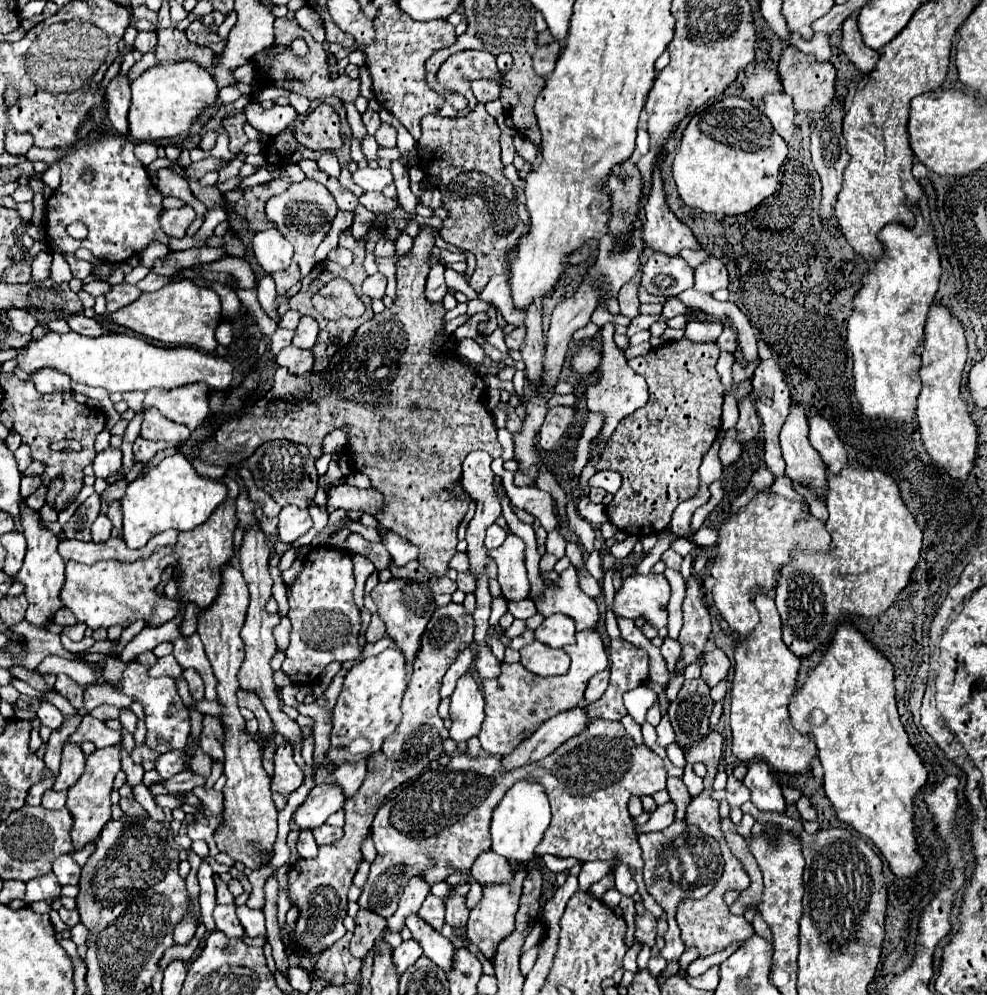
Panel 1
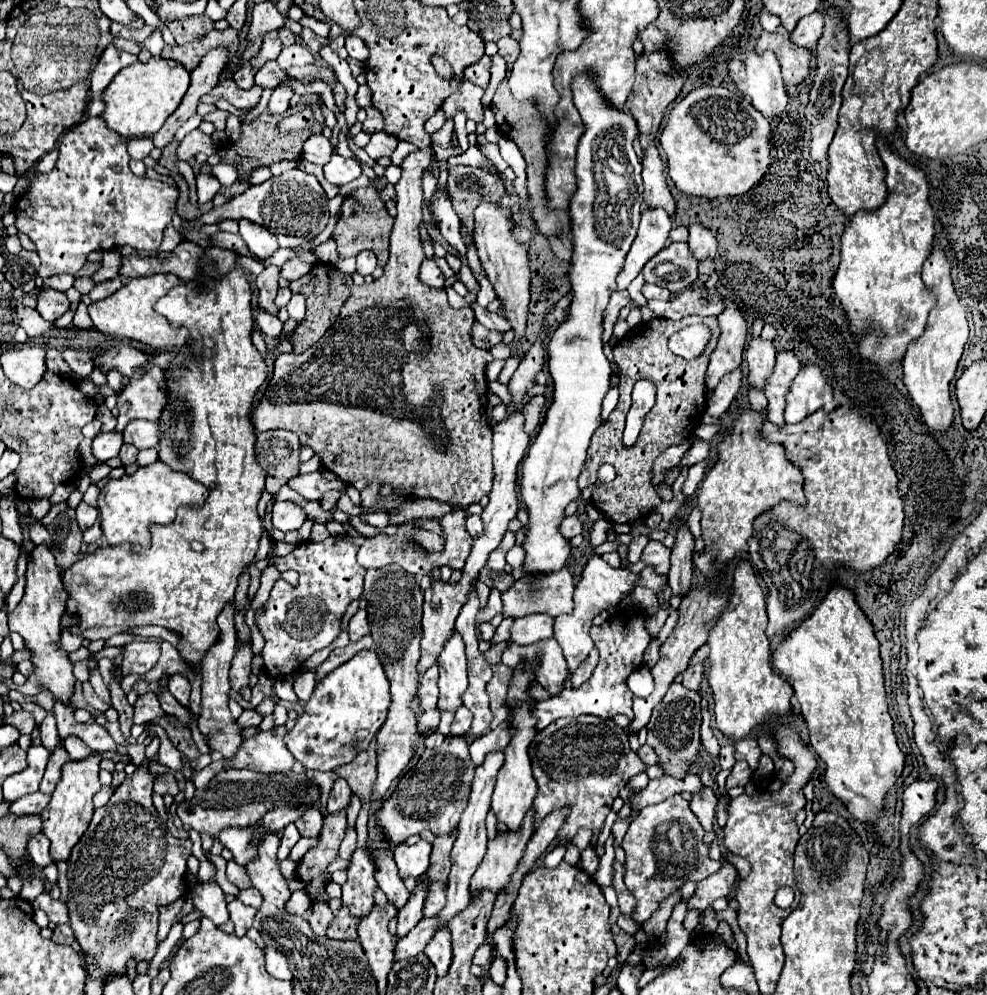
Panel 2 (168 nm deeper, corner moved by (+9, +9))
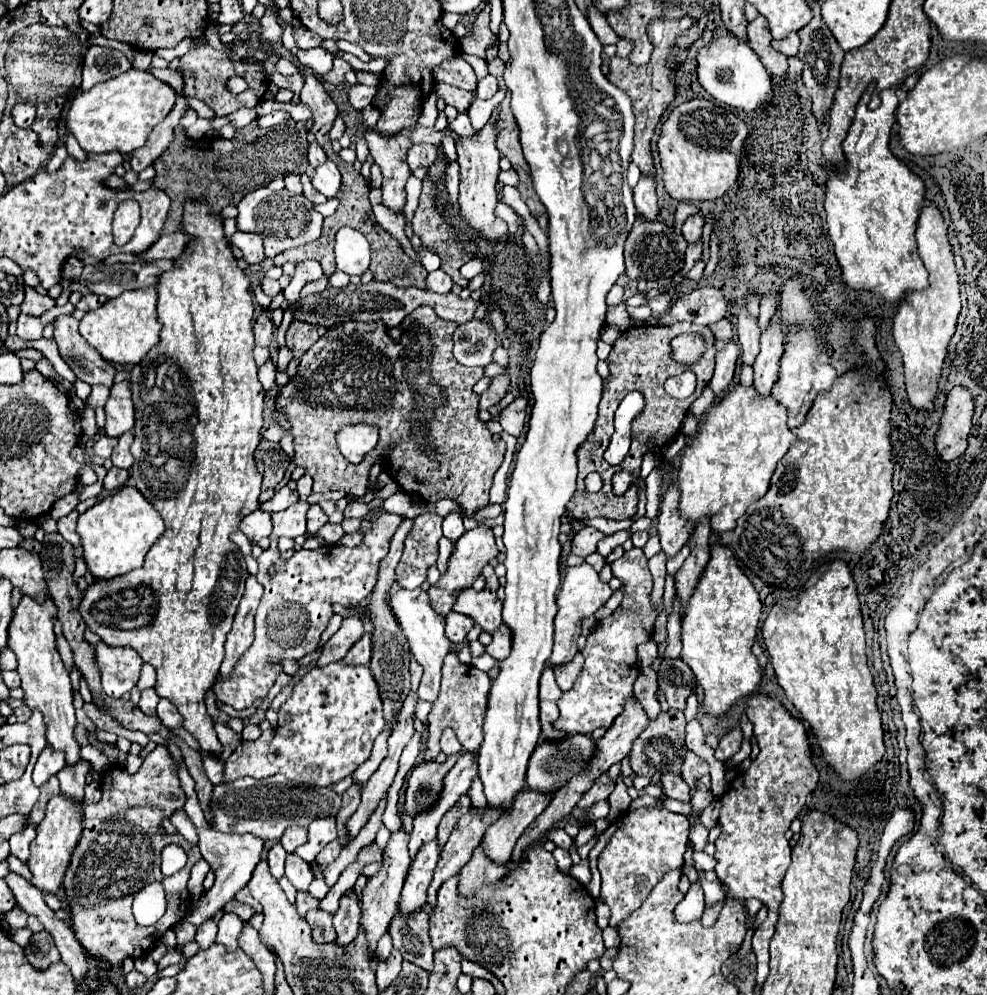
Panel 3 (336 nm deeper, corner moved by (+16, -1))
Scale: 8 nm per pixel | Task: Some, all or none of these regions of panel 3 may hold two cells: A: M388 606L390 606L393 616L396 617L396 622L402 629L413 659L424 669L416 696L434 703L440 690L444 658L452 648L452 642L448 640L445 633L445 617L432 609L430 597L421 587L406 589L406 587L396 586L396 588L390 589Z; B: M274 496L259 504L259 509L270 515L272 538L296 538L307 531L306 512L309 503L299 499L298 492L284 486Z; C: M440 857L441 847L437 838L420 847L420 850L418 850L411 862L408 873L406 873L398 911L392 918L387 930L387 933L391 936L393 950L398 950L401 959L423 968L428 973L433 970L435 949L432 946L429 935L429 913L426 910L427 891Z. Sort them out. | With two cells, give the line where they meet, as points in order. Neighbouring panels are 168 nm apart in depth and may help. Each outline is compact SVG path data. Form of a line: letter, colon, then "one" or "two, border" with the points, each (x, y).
A: one
B: two, border (299, 499), (292, 505), (280, 511), (275, 511), (270, 515)
C: two, border (425, 908), (423, 907), (405, 915), (398, 912)

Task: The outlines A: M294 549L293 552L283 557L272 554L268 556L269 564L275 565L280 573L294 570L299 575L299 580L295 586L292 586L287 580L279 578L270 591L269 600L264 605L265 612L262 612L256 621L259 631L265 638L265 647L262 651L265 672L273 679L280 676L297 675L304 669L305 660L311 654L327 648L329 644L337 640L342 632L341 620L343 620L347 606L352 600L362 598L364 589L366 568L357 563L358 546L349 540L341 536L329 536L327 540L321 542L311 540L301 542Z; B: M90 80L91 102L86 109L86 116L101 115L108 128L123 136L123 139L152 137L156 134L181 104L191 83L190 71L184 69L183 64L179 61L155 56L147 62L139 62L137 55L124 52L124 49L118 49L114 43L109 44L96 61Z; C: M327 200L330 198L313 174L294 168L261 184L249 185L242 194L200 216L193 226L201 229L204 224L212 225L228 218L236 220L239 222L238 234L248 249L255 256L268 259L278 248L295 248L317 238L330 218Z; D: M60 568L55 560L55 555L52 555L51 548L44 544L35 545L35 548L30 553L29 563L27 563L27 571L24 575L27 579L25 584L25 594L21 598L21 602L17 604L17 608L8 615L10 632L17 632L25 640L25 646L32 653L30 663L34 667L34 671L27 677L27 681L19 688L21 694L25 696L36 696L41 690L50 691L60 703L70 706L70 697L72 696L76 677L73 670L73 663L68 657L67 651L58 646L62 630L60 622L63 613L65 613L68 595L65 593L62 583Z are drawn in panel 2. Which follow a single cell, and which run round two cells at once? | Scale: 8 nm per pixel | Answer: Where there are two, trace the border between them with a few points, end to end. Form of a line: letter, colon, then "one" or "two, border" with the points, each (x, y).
A: one
B: two, border (137, 60), (123, 67), (106, 86), (102, 92), (102, 100), (105, 106), (99, 114)
C: two, border (237, 220), (246, 218), (254, 223), (263, 225), (274, 235), (280, 247)
D: one

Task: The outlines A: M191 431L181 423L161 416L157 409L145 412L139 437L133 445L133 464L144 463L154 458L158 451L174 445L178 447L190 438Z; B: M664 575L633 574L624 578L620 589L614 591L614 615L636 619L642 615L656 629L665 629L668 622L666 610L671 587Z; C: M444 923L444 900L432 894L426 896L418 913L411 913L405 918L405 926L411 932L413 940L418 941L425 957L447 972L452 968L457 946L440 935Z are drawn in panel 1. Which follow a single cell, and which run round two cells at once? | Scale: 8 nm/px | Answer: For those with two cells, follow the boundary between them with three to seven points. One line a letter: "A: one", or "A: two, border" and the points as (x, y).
A: two, border (139, 436), (145, 439), (164, 441), (169, 445)
B: one
C: two, border (418, 913), (423, 920), (439, 932)

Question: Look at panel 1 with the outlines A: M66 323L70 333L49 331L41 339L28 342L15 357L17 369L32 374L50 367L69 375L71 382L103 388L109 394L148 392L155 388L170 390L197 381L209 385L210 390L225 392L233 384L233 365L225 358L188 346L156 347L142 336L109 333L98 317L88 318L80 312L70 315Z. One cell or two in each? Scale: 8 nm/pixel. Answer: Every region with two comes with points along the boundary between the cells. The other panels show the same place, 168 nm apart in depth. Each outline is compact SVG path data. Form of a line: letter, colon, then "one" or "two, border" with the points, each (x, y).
A: two, border (70, 332), (73, 331), (87, 336), (109, 333)

